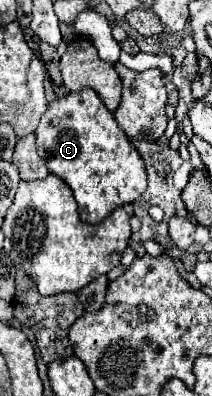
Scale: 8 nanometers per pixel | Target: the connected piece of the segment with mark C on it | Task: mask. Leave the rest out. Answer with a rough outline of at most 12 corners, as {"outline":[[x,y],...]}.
{"outline":[[92,88],[48,104],[40,158],[82,222],[138,200],[146,168]]}

